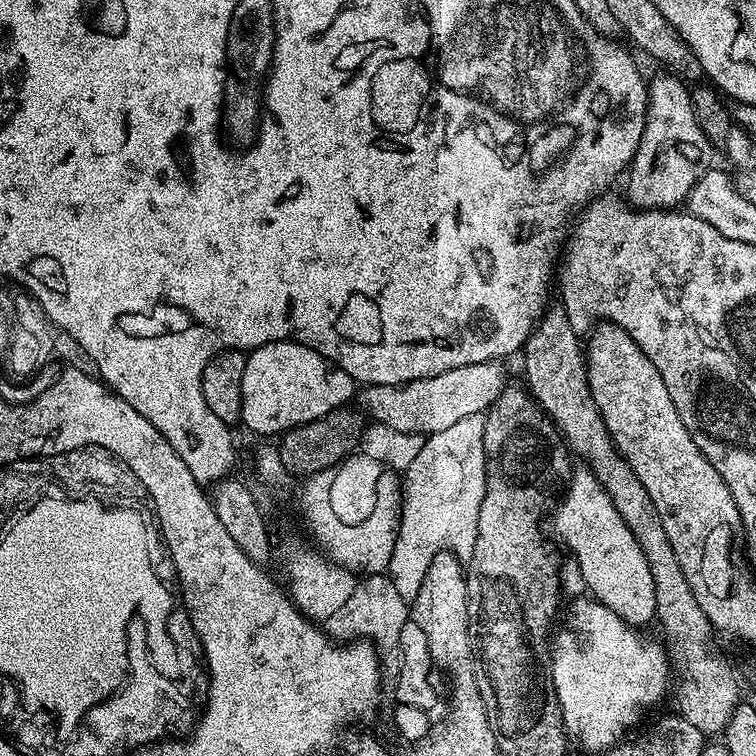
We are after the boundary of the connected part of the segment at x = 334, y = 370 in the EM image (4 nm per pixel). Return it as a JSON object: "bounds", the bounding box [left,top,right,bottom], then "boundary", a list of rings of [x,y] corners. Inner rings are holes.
{"bounds":[240,340,358,437],"boundary":[[[275,340],[269,344],[264,344],[260,348],[253,348],[247,353],[246,374],[242,374],[242,414],[240,424],[248,427],[250,431],[257,432],[260,436],[279,437],[292,428],[302,426],[306,422],[314,422],[330,410],[345,407],[348,400],[357,395],[358,385],[355,380],[346,374],[336,364],[330,364],[322,354],[318,354],[314,349],[308,348],[304,344],[299,344],[297,340]]]}

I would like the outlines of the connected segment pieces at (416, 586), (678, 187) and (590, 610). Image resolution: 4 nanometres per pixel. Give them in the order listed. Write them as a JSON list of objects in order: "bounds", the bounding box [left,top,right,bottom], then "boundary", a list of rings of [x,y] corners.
[{"bounds":[387,415,486,602],"boundary":[[[483,415],[461,418],[447,430],[438,430],[427,437],[418,450],[414,462],[402,473],[400,489],[400,525],[396,531],[394,551],[390,556],[387,575],[394,582],[398,594],[411,602],[421,589],[422,580],[439,552],[453,552],[457,559],[472,556],[474,542],[478,538],[478,510],[486,494],[486,466],[484,465],[484,417]]]},{"bounds":[626,74,714,209],"boundary":[[[675,74],[651,77],[648,84],[648,113],[636,156],[627,169],[626,199],[633,208],[675,209],[688,199],[688,192],[698,178],[713,167],[714,145],[702,132],[694,114],[689,85]]]},{"bounds":[550,599,670,754],"boundary":[[[587,599],[574,601],[568,608],[564,628],[557,627],[551,633],[550,687],[564,717],[564,731],[586,751],[603,754],[625,739],[633,731],[631,728],[667,694],[670,657],[659,639],[643,636],[643,631],[625,622],[599,600]]]}]

